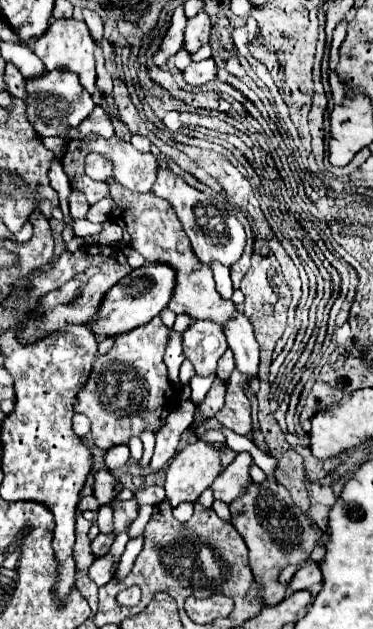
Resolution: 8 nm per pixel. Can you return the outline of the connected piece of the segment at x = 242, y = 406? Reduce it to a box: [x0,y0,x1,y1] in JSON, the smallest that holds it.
[215,368,253,440]

